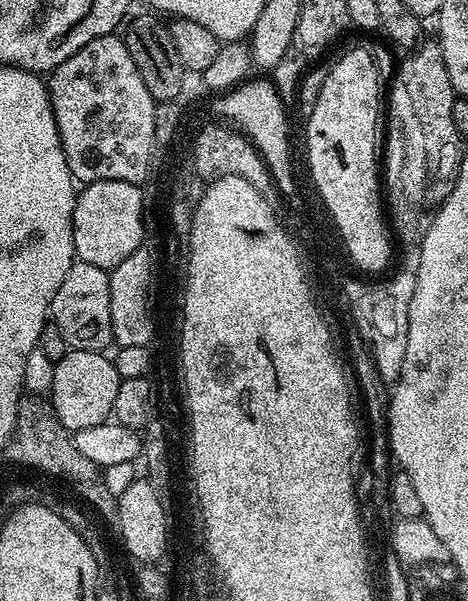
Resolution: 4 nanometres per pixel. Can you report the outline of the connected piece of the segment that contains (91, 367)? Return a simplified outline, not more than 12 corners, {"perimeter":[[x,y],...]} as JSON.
{"perimeter":[[71,349],[48,396],[69,433],[111,417],[121,379],[101,352]]}

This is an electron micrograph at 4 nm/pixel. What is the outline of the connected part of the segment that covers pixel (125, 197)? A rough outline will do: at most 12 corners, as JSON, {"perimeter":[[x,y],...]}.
{"perimeter":[[141,185],[79,189],[76,260],[111,270],[144,243]]}

